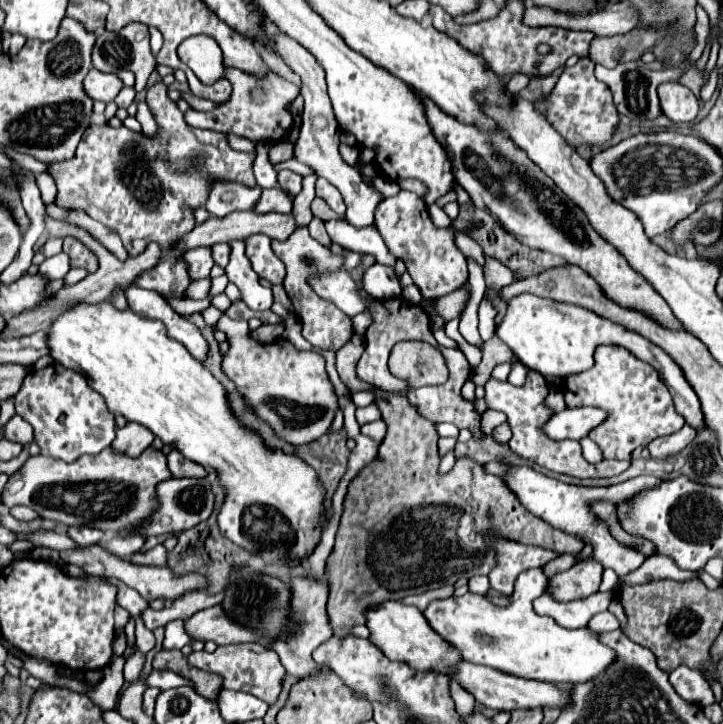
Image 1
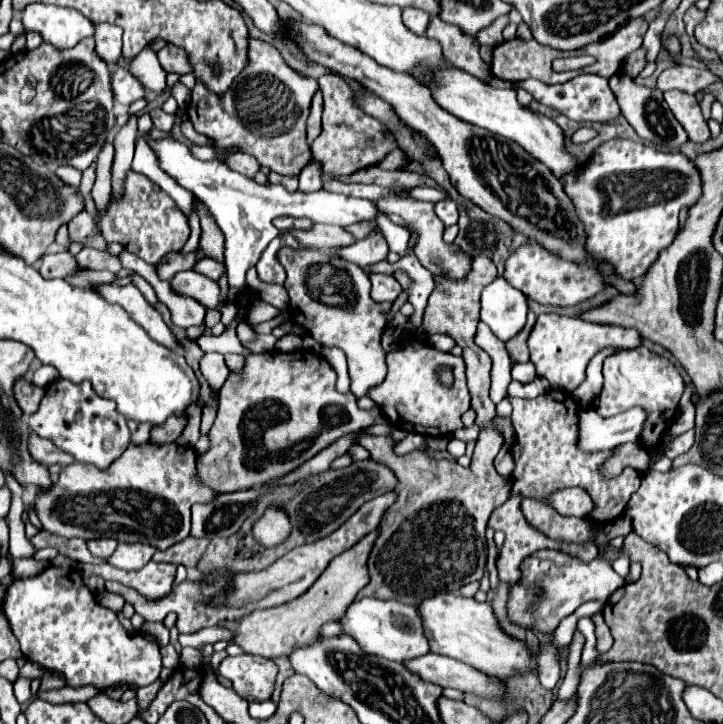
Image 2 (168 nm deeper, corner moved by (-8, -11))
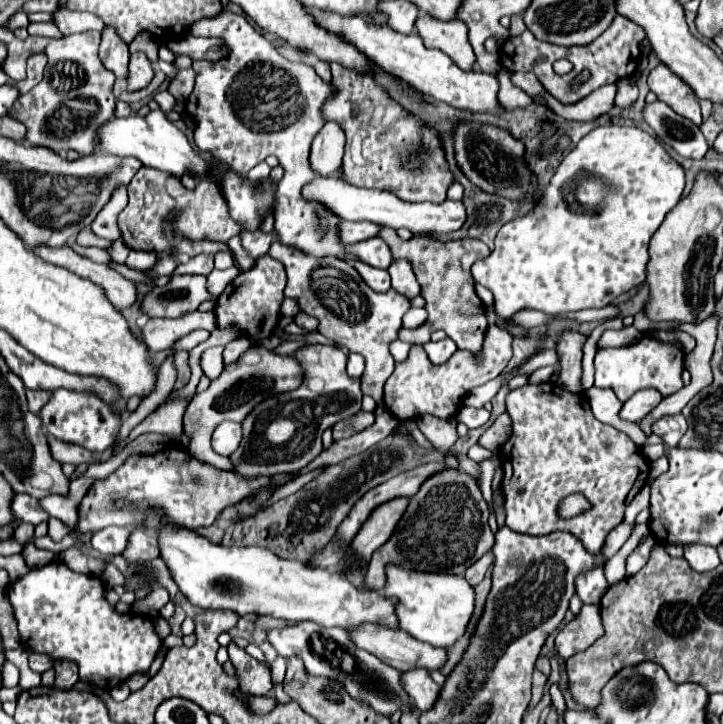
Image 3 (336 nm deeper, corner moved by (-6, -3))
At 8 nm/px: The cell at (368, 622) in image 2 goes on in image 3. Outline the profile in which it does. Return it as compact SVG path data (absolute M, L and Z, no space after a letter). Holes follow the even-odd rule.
M166 523L158 529L158 549L178 589L200 609L234 611L240 617L256 613L286 621L316 621L324 627L340 629L368 621L398 627L390 599L380 593L366 595L366 591L350 587L346 577L334 569L280 559L272 551L266 551L266 547L224 547L174 523Z

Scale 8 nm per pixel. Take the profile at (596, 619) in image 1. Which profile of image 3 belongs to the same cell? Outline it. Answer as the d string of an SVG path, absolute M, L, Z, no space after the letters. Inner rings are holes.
M582 605L580 613L558 631L554 647L562 659L568 659L590 647L600 635L602 635L602 621L598 605Z

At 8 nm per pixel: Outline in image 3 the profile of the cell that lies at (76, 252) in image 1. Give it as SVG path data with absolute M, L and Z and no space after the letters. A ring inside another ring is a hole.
M118 239L118 241L112 243L112 249L110 249L108 253L110 253L110 257L112 257L116 263L124 263L126 257L128 257L128 253L130 253L130 247L126 247L126 243L124 243L122 239Z

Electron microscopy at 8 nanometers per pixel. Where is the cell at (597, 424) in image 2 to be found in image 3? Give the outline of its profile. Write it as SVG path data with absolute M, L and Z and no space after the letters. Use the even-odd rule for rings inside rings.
M642 389L642 391L636 391L622 407L620 411L620 417L626 419L626 421L632 421L632 423L638 423L642 421L664 397L654 391L654 389Z

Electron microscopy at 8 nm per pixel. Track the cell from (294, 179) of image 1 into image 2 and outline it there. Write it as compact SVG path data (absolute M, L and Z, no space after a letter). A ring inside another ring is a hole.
M318 165L304 167L302 173L300 173L300 185L298 185L298 191L302 191L302 193L312 193L312 191L318 191L318 189L322 189L320 167L318 167Z

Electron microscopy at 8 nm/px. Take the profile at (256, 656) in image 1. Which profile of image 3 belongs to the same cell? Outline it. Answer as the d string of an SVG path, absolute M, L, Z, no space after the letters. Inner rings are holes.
M230 641L228 645L228 653L230 653L230 661L236 667L238 681L242 683L242 691L246 691L248 695L266 695L272 689L270 669L264 663L250 657L234 641Z

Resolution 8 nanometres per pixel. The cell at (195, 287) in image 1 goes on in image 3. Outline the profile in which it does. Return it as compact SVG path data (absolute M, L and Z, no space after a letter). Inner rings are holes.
M194 311L180 319L150 319L150 331L142 331L142 339L152 353L158 353L170 349L174 341L196 329L214 331L214 313Z

